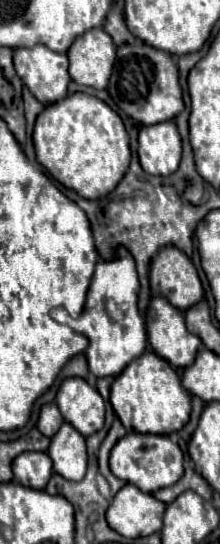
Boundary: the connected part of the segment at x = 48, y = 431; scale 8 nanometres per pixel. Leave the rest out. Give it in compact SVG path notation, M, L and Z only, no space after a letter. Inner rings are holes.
M45 403L39 411L39 421L37 421L37 429L45 435L45 437L53 437L57 433L57 429L61 427L63 417L57 409L55 403Z

